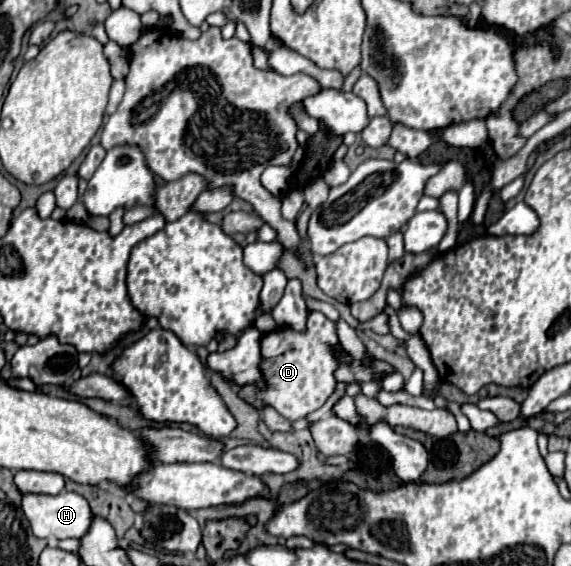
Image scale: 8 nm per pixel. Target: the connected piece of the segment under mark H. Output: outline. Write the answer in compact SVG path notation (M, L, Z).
M62 492L56 496L48 494L22 494L22 510L32 526L36 538L82 538L90 526L92 512L88 502L76 492Z

